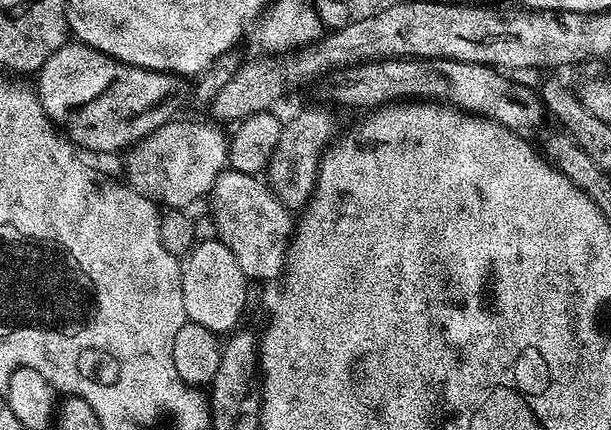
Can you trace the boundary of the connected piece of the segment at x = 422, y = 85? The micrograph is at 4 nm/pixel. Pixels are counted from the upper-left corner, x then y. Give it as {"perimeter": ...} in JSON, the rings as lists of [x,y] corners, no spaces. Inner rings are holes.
{"perimeter":[[[375,60],[340,71],[330,81],[331,96],[351,108],[370,110],[392,102],[446,102],[512,130],[524,130],[537,123],[539,115],[545,112],[540,97],[536,93],[534,96],[525,85],[514,84],[503,76],[506,75],[500,69],[489,64],[456,60]]]}

